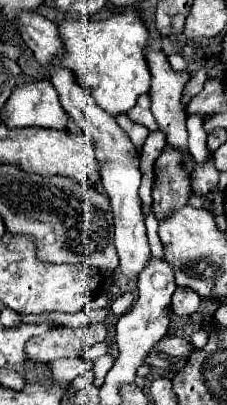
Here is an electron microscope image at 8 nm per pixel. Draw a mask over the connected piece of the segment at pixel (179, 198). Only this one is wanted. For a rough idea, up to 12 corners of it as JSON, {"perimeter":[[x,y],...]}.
{"perimeter":[[165,148],[153,164],[153,212],[163,220],[211,197],[192,196],[183,154]]}

